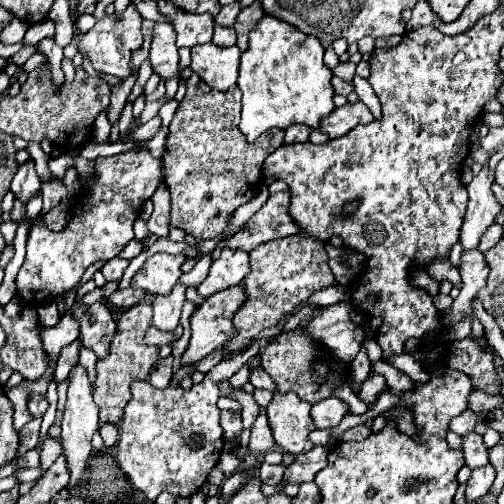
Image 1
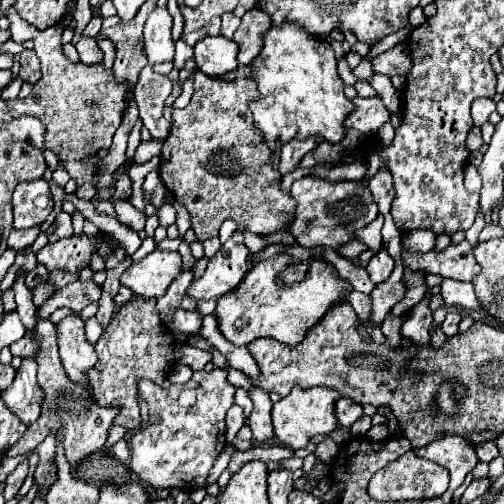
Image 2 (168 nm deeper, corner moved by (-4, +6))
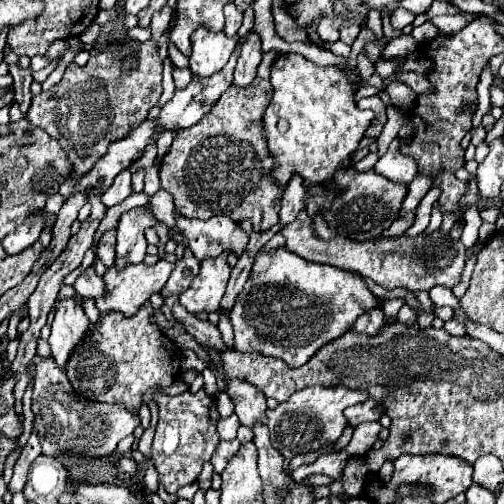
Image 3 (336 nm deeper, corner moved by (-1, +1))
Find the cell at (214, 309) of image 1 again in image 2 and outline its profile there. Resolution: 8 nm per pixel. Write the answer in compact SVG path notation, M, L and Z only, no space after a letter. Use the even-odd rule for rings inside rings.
M277 254L277 258L255 264L237 290L221 296L217 300L217 318L223 336L235 346L247 346L251 340L269 336L283 344L297 346L301 338L321 322L321 318L339 302L347 300L353 292L353 286L343 280L335 268L323 260L309 260L309 270L305 280L295 282L293 286L279 286L277 278L285 266L291 266L295 260L289 254Z

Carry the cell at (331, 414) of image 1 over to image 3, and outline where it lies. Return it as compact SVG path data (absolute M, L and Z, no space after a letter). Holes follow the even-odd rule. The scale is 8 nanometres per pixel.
M374 399L352 405L344 411L344 417L348 419L348 425L352 425L352 427L358 427L364 421L378 421L380 415L382 415L382 407Z

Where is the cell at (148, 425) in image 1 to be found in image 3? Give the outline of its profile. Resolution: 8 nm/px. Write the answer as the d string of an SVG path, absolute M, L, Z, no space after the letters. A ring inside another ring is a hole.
M200 389L198 393L186 391L176 397L156 393L152 401L156 401L158 405L160 419L156 425L156 437L152 441L152 451L138 463L138 477L144 477L146 463L152 463L158 471L158 481L164 485L164 489L168 493L176 493L180 487L194 483L202 471L202 465L214 455L220 443L216 431L220 413L216 409L216 399L204 389Z

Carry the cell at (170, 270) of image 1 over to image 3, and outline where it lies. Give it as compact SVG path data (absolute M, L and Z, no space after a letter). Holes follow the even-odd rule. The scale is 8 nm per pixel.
M160 259L160 261L154 263L154 265L146 265L146 263L126 265L126 267L120 269L120 271L118 271L116 267L110 267L110 269L106 271L106 275L104 275L104 282L107 292L115 293L110 293L108 297L96 301L98 311L100 311L100 313L120 311L120 313L124 313L124 315L134 315L134 313L150 299L150 295L162 291L162 287L166 285L172 269L174 269L174 263L168 263L168 261L164 261L164 259Z

